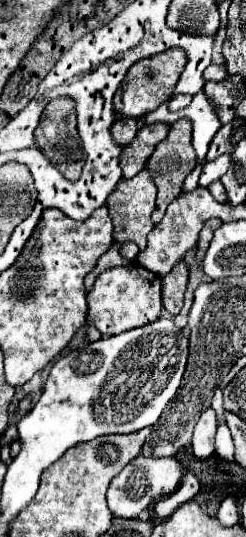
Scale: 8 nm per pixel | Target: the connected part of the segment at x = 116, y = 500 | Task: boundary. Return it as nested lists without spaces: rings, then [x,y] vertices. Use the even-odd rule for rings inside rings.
[[[136,456],[110,482],[108,508],[118,518],[138,518],[138,514],[142,510],[146,510],[152,502],[156,502],[158,498],[176,490],[176,486],[180,484],[180,478],[182,478],[182,466],[174,458],[154,460],[154,458],[146,458],[146,456]]]

